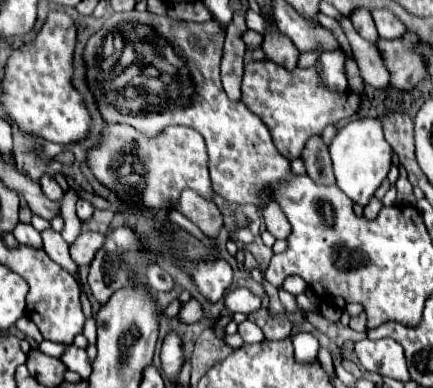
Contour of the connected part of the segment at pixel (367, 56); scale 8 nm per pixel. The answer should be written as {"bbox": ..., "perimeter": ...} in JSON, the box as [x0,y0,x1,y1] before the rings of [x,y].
{"bbox":[340,17,390,89],"perimeter":[[[340,17],[340,27],[346,33],[346,39],[354,51],[354,57],[360,67],[364,83],[368,83],[376,89],[384,89],[386,83],[390,81],[390,73],[388,73],[384,59],[380,57],[380,51],[376,49],[376,45],[364,41],[348,17]]]}

